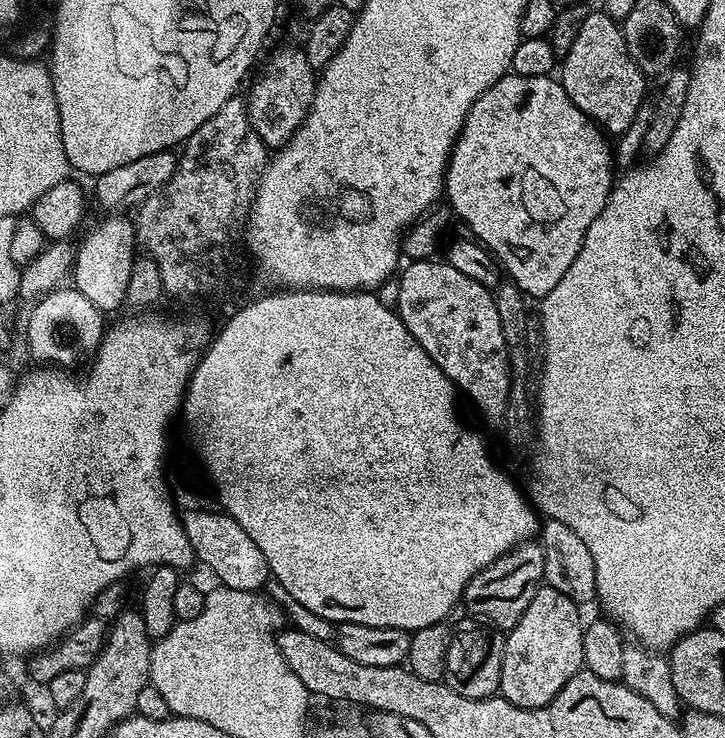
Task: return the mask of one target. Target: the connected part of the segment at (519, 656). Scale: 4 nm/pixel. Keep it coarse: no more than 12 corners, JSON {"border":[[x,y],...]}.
{"border":[[540,586],[507,630],[499,695],[541,708],[585,667],[581,609]]}

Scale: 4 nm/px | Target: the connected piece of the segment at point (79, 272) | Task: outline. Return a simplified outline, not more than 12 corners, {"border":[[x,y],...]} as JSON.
{"border":[[108,214],[76,248],[70,280],[101,312],[128,298],[136,226]]}

